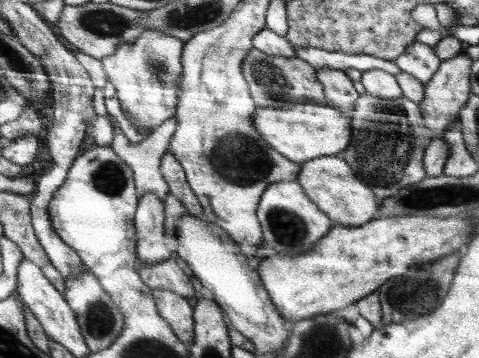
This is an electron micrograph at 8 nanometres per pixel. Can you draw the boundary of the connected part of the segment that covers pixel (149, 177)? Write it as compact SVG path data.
M96 88L93 91L93 109L99 116L104 116L112 125L114 129L113 142L110 146L130 167L133 169L134 183L137 185L137 191L140 196L148 192L154 192L161 200L164 200L166 194L169 193L168 184L165 182L163 175L160 171L160 162L163 155L168 152L169 142L177 130L175 115L165 123L160 124L156 130L153 130L150 135L145 136L144 140L141 140L139 144L132 144L126 138L121 128L117 125L114 117L111 117L107 113L107 109L104 101L104 90L102 88Z

